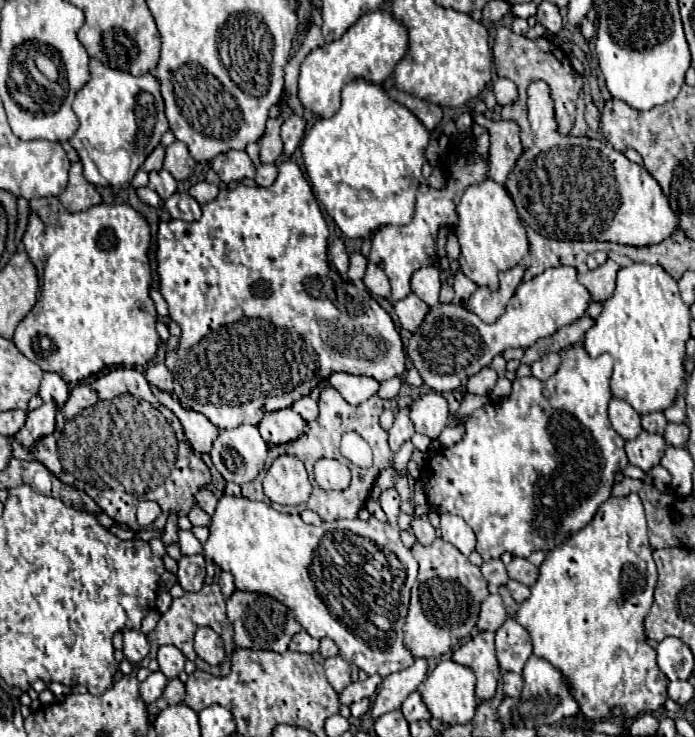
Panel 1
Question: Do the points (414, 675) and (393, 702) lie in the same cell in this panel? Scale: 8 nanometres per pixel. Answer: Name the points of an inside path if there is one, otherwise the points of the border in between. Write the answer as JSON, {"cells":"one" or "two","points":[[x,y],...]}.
{"cells":"one","points":[[405,688]]}

